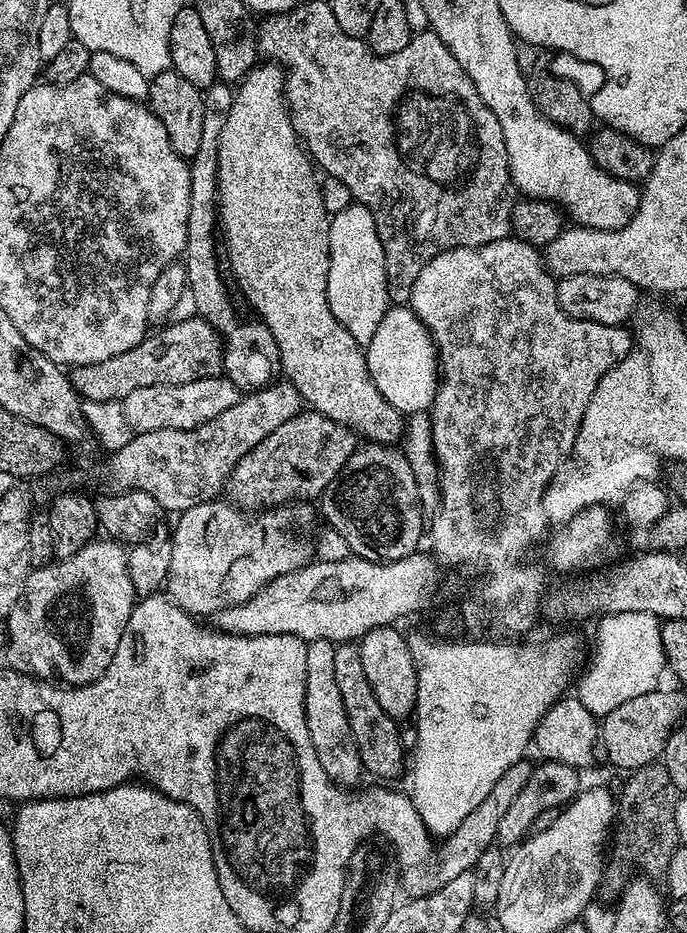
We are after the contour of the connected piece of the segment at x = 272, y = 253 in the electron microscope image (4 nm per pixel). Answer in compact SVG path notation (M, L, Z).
M275 62L257 63L256 67L250 69L247 76L239 81L238 87L235 89L230 114L226 118L226 126L222 126L222 138L218 146L218 194L220 195L218 224L222 229L223 245L225 242L228 246L228 260L236 274L237 282L240 283L241 290L244 291L245 298L248 299L249 306L260 315L257 317L267 326L270 334L274 334L274 342L278 346L278 354L280 355L279 371L284 371L283 379L296 387L301 401L311 411L320 412L326 418L346 426L351 432L355 432L357 437L363 438L365 441L392 446L397 443L395 440L399 436L401 439L405 435L405 417L379 393L378 386L371 380L367 368L365 349L358 342L354 342L354 338L350 338L350 330L343 328L338 322L338 318L334 318L334 314L330 314L330 306L326 298L328 271L330 270L330 238L328 237L330 211L328 212L327 206L324 205L324 192L320 189L316 176L318 177L317 169L314 167L313 161L310 159L300 137L296 135L292 125L292 115L288 112L288 101L284 98L283 68Z

